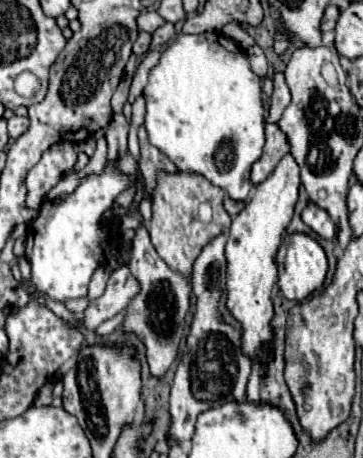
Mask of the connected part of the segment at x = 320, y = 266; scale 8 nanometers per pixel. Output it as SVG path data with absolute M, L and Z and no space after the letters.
M285 234L277 256L277 270L279 270L279 280L277 286L281 290L281 294L287 300L295 300L301 302L305 300L313 290L321 288L325 282L325 274L327 274L327 256L323 252L323 248L317 244L317 240L313 240L307 234Z

